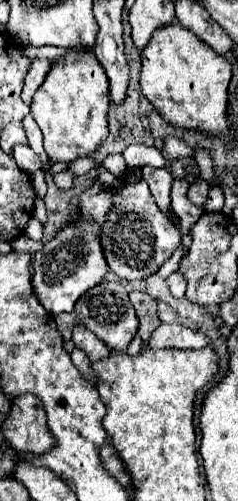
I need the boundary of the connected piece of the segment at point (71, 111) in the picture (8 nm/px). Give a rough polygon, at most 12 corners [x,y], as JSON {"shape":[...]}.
{"shape":[[66,51],[34,93],[52,163],[108,137],[108,77],[94,53]]}

